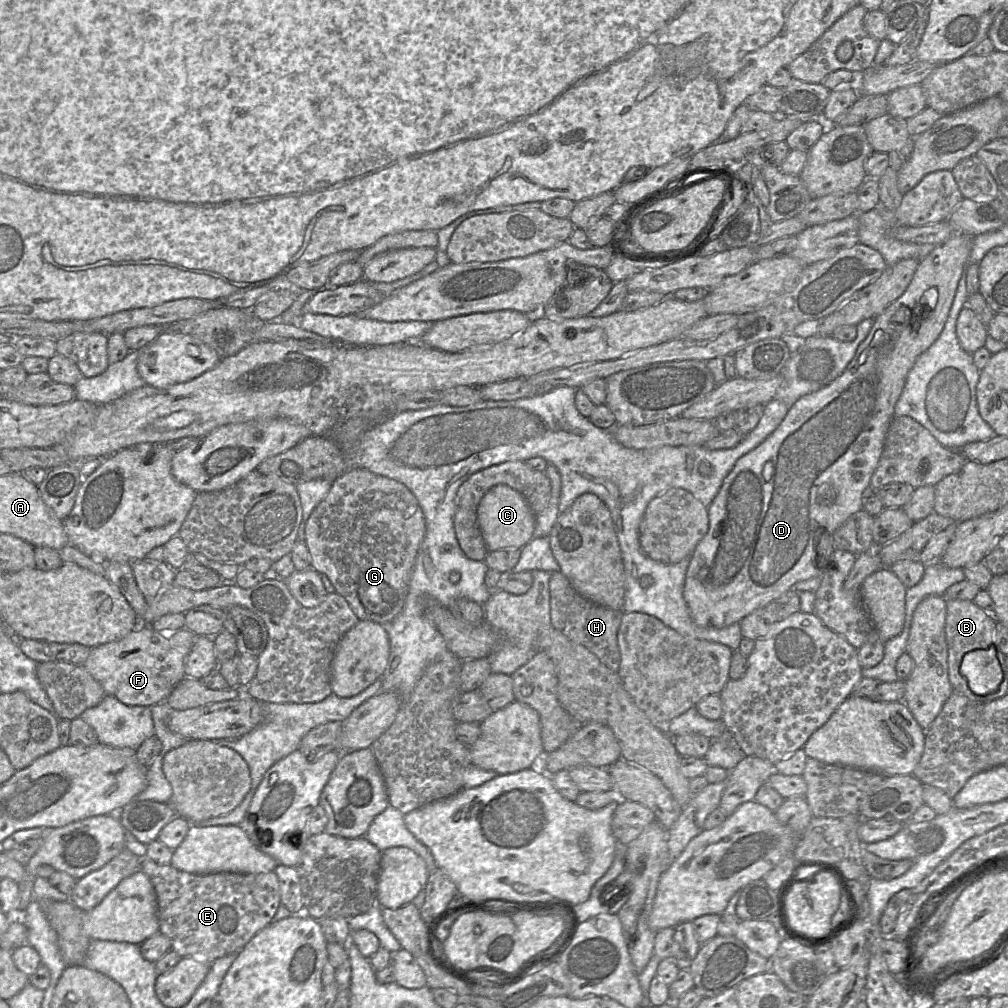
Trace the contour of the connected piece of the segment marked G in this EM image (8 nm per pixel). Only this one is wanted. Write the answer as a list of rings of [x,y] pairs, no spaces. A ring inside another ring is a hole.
[[[357,467],[340,475],[325,499],[312,511],[305,526],[305,543],[311,567],[328,577],[336,593],[346,599],[358,619],[383,625],[393,620],[405,605],[417,554],[425,534],[424,513],[407,486]]]

